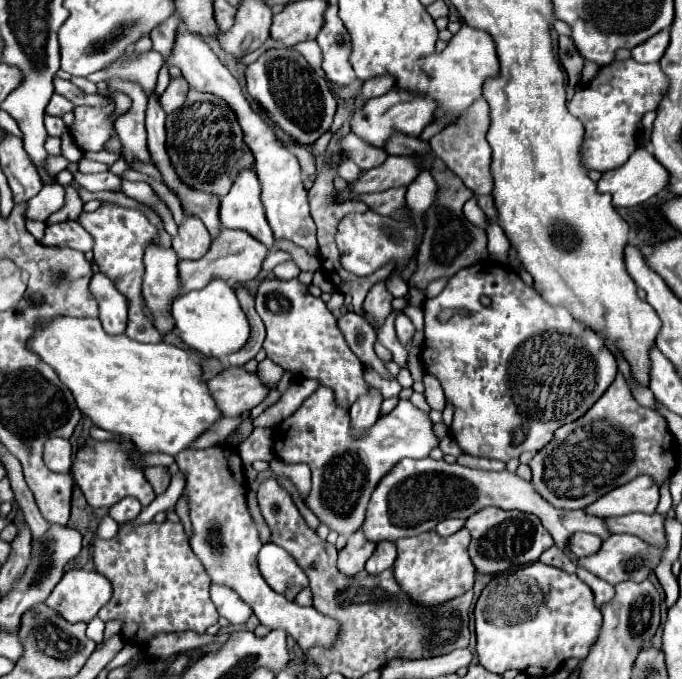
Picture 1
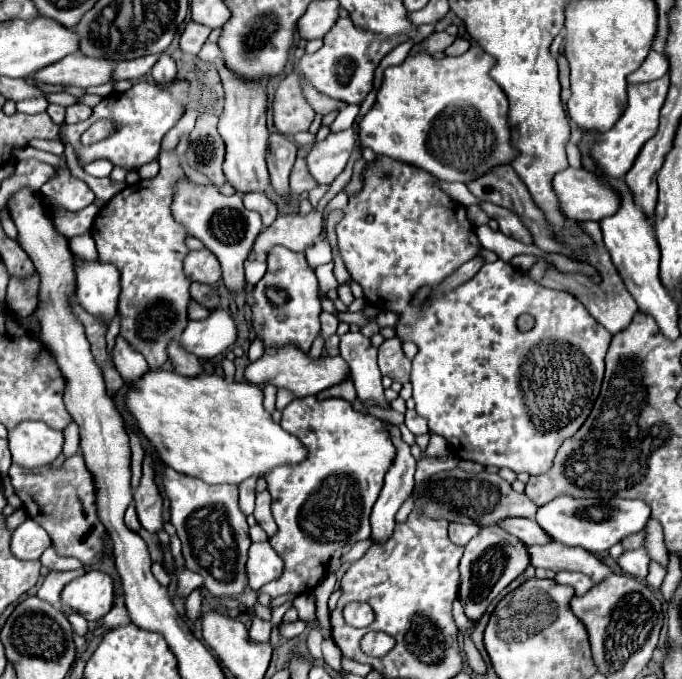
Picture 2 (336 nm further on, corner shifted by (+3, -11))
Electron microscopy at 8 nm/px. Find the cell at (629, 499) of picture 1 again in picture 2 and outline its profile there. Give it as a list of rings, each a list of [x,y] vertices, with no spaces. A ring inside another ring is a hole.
[[[559,495],[537,509],[535,521],[553,539],[563,545],[577,545],[589,553],[603,553],[623,537],[637,533],[649,521],[651,509],[641,499],[577,499]]]

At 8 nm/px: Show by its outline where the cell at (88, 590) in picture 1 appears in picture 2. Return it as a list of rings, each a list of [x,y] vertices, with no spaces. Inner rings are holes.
[[[91,569],[63,589],[61,605],[83,615],[87,621],[99,621],[111,611],[113,597],[113,577]]]

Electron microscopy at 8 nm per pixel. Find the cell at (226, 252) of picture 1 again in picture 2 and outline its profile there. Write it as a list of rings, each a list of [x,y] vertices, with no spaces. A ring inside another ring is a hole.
[[[311,211],[309,215],[279,215],[275,223],[257,237],[249,259],[257,259],[257,255],[269,253],[273,245],[285,245],[291,251],[305,251],[319,239],[321,229],[323,215],[317,211]]]

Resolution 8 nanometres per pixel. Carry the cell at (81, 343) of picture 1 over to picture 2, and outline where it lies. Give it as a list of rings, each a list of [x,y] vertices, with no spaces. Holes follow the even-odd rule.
[[[149,371],[133,383],[125,397],[127,411],[135,417],[139,431],[149,439],[157,457],[179,473],[199,477],[209,485],[233,483],[239,485],[249,477],[265,477],[273,467],[297,465],[307,457],[305,445],[291,433],[283,431],[263,409],[263,389],[249,381],[227,381],[219,375],[183,377],[173,371]]]

